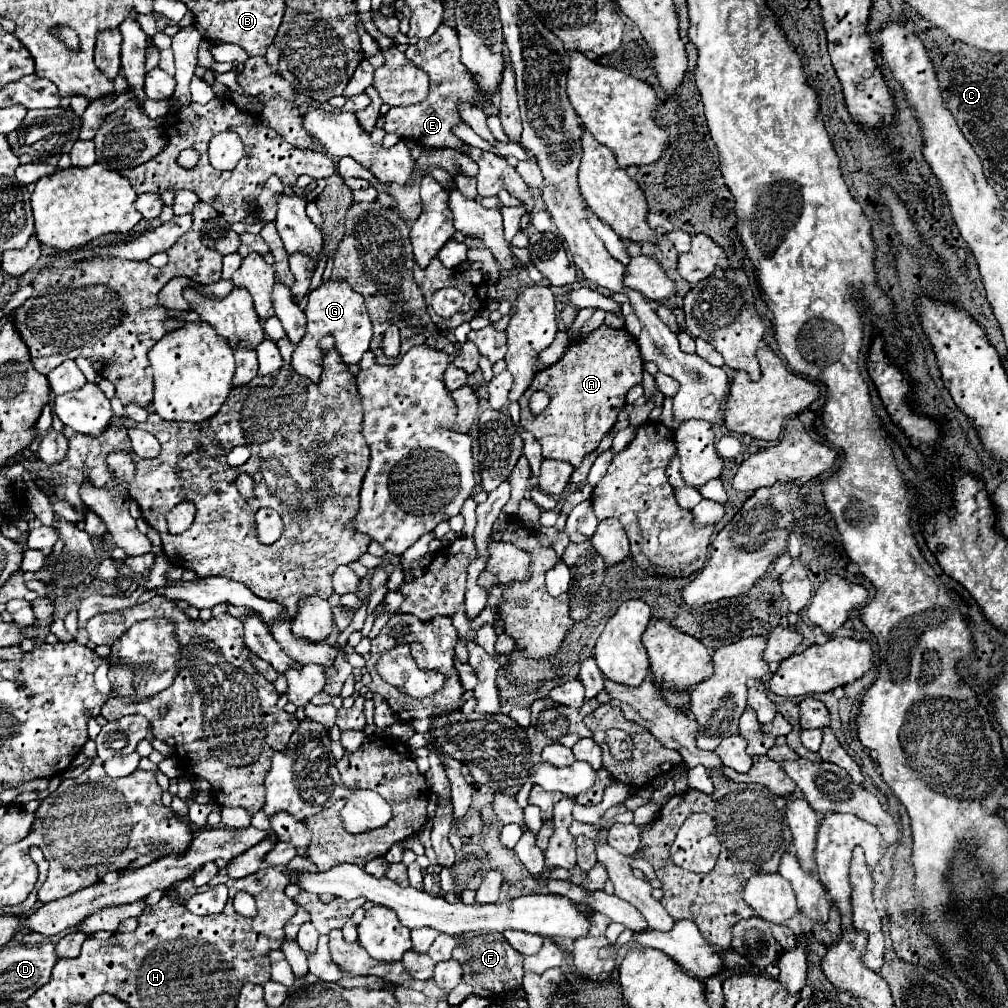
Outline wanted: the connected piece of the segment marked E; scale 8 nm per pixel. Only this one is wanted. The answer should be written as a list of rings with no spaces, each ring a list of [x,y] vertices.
[[[441,24],[431,38],[415,46],[409,46],[405,50],[405,56],[415,56],[415,66],[429,74],[429,94],[423,102],[415,106],[389,108],[385,114],[385,122],[383,122],[385,132],[399,134],[401,138],[413,140],[425,148],[459,150],[463,142],[453,134],[453,126],[461,122],[459,112],[457,112],[457,102],[469,100],[475,104],[479,100],[479,94],[475,92],[475,80],[471,80],[471,74],[459,60],[459,46],[457,46],[455,30]]]

